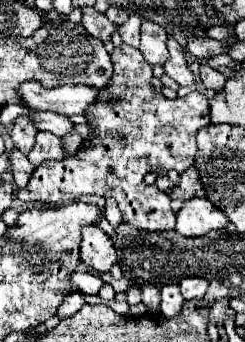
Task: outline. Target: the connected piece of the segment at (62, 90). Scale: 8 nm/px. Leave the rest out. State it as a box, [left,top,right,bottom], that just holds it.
[18,81,98,115]

